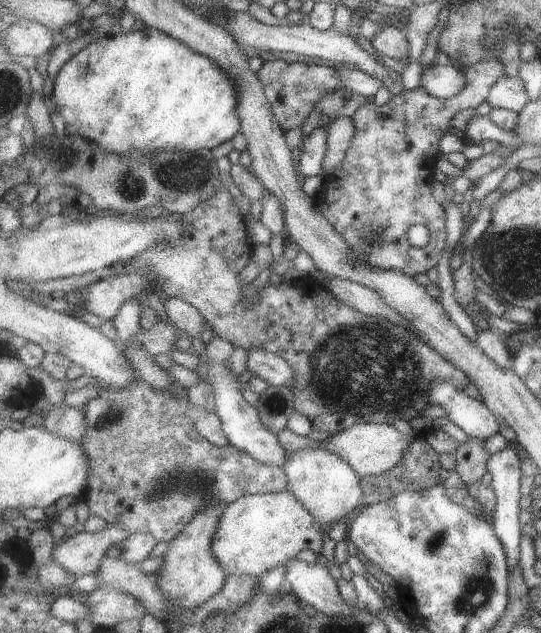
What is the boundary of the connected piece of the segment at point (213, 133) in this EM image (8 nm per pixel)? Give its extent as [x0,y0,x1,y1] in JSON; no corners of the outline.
[50,27,243,156]

